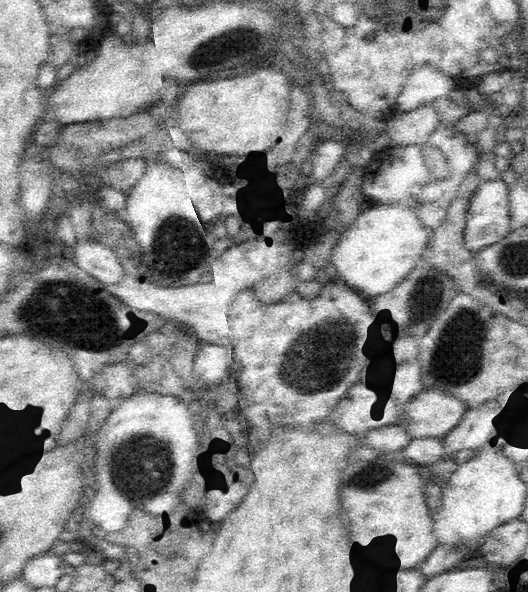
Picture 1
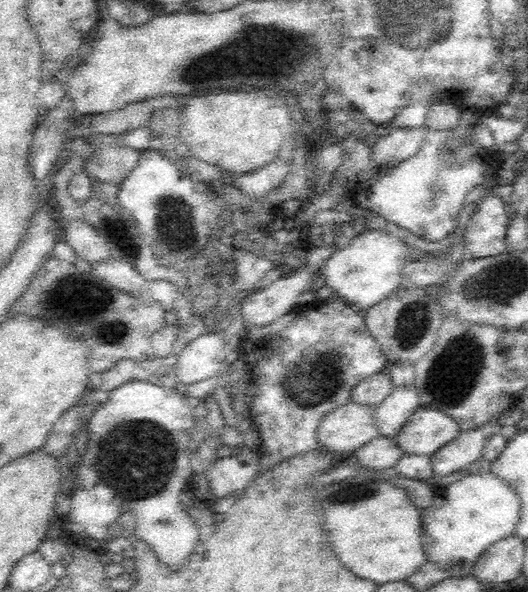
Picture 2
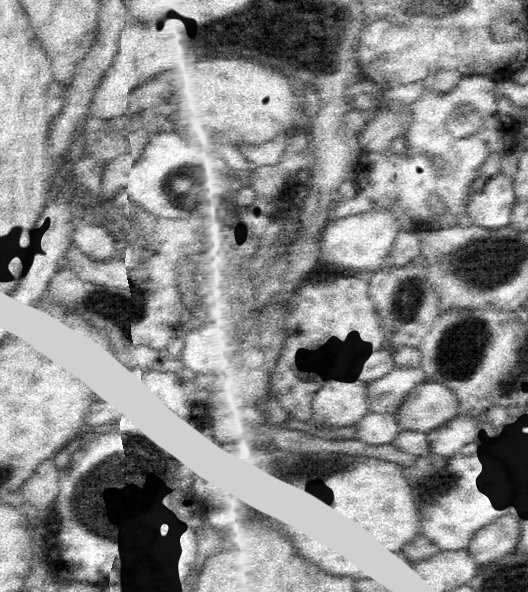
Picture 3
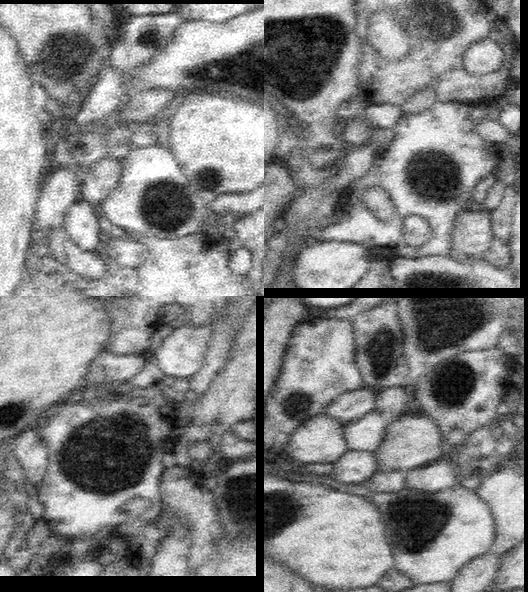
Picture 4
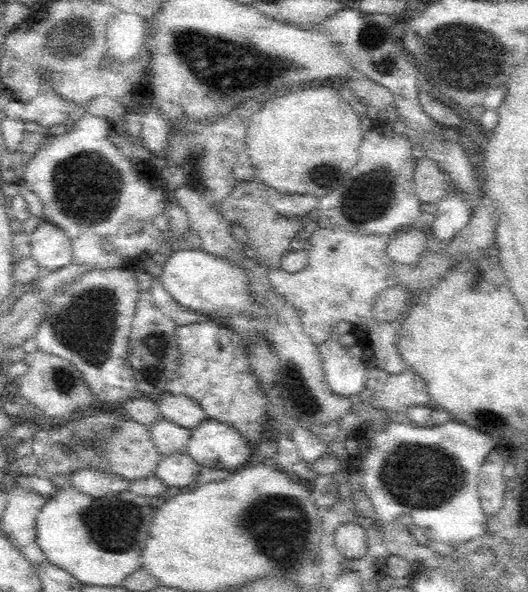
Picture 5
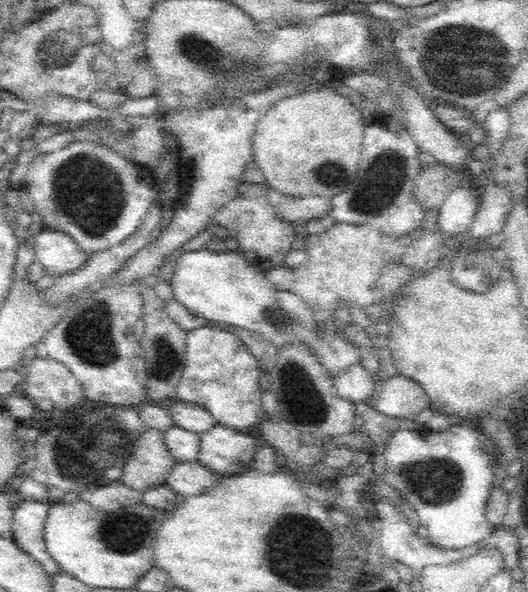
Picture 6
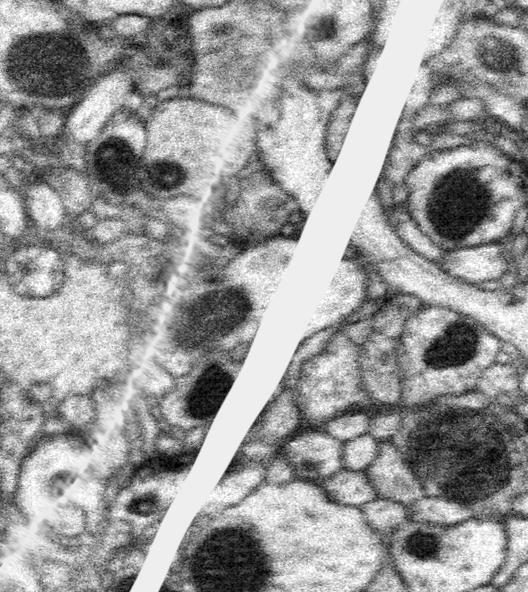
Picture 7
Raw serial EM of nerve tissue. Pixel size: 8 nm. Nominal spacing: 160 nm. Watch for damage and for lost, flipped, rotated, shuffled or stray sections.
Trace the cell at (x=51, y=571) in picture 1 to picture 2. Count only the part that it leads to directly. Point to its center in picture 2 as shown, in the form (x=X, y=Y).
(x=33, y=570)

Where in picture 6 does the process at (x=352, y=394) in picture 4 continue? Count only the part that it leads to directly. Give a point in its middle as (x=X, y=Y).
(x=186, y=416)

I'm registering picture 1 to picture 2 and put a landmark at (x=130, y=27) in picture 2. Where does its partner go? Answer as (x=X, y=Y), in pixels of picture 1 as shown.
(x=132, y=37)

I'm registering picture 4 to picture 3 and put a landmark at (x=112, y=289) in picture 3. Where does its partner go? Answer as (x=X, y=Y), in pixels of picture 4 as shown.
(x=101, y=287)

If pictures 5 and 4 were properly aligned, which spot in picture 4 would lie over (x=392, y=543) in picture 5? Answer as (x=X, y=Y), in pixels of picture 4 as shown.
(x=126, y=527)

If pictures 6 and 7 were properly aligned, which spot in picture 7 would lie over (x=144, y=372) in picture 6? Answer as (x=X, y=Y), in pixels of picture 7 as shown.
(x=407, y=374)

